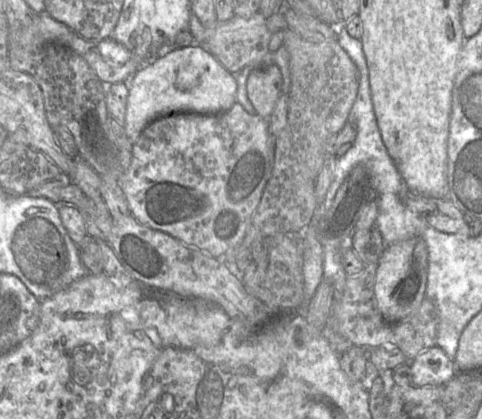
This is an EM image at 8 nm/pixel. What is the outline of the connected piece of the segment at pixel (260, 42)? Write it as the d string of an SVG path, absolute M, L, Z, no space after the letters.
M256 12L250 18L233 16L228 21L217 22L211 36L198 45L209 51L227 71L236 74L246 66L273 64L272 52L269 50L271 36L286 28L288 25L281 12L268 19L260 12Z

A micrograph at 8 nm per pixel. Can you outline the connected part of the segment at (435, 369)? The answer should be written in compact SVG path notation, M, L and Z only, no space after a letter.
M438 346L421 352L409 362L411 382L416 387L443 385L457 373L454 361Z

